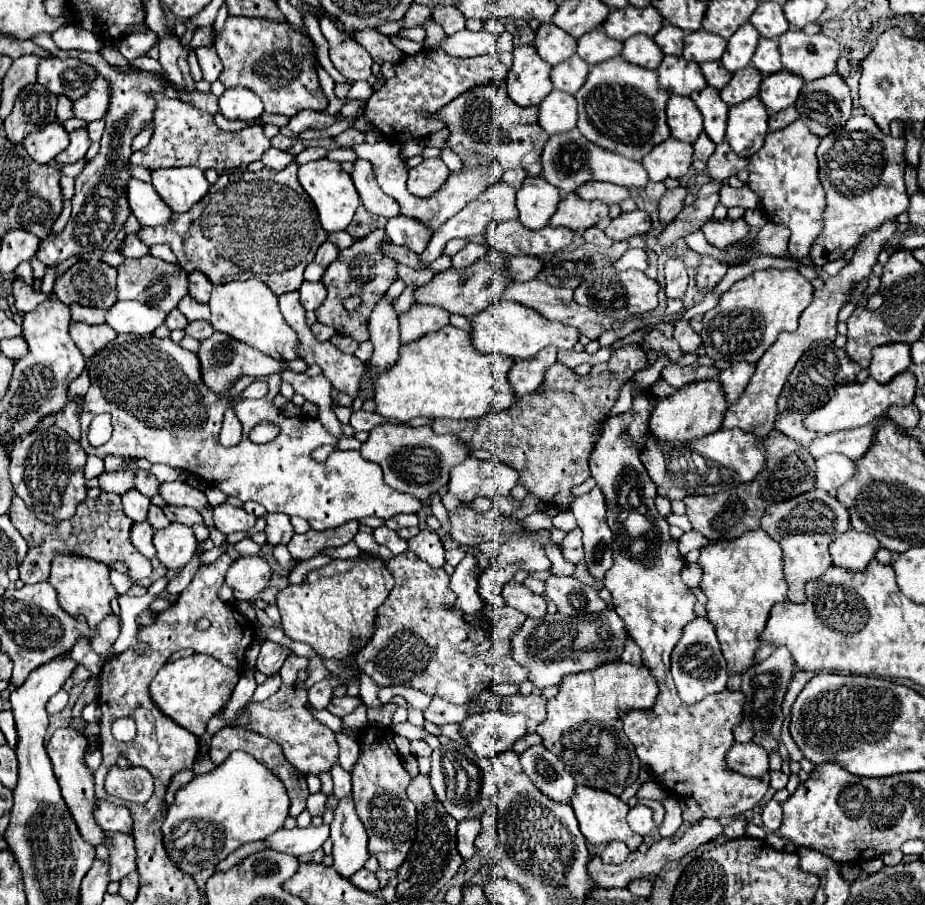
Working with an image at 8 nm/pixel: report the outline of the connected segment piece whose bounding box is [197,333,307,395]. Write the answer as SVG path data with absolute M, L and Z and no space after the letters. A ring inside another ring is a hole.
M213 333L209 339L201 341L199 347L199 361L201 361L201 373L205 383L215 391L215 393L227 393L227 387L241 375L253 375L253 377L261 377L261 375L271 375L271 373L281 373L281 371L305 371L307 363L301 359L293 359L293 361L277 361L265 353L261 353L259 349L253 349L251 345L245 345L225 333Z

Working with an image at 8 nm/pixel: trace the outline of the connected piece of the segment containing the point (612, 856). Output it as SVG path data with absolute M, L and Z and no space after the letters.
M613 841L599 853L599 857L601 857L601 861L605 861L605 865L617 865L617 863L623 863L629 857L629 853L631 851L627 849L625 843Z

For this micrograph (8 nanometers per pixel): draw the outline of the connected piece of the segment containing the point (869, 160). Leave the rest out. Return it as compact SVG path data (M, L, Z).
M869 115L851 117L839 133L829 133L821 139L817 159L819 181L825 189L827 205L823 209L823 233L817 235L809 259L818 277L824 281L829 278L822 268L824 264L843 257L857 245L863 233L909 209L909 197L903 183L903 147L905 137L901 123L895 125L889 135L885 135Z

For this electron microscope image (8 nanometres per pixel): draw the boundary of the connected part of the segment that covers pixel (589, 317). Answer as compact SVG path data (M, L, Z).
M541 279L527 281L527 283L513 283L513 285L509 285L509 287L501 293L499 299L517 301L517 303L527 305L527 307L531 307L531 309L537 309L537 313L541 313L543 317L547 317L547 319L551 319L551 321L561 321L561 323L565 323L565 325L573 325L573 327L577 327L583 335L587 335L589 339L597 339L597 335L607 329L607 325L601 321L601 317L599 317L593 309L583 307L583 305L579 305L579 303L575 302L573 299L573 290L563 287L551 287L551 285L547 285L545 281L541 281Z

